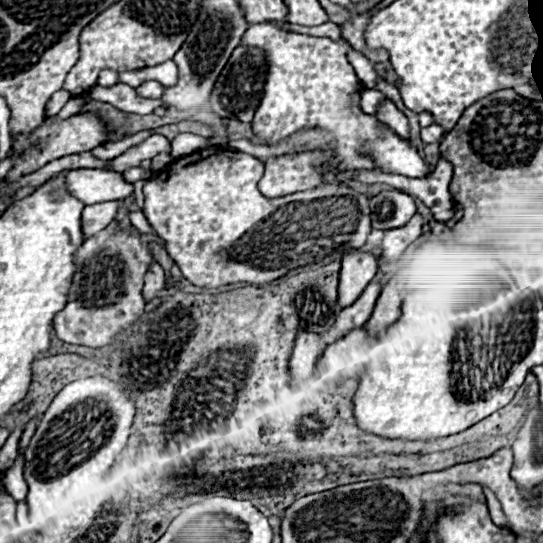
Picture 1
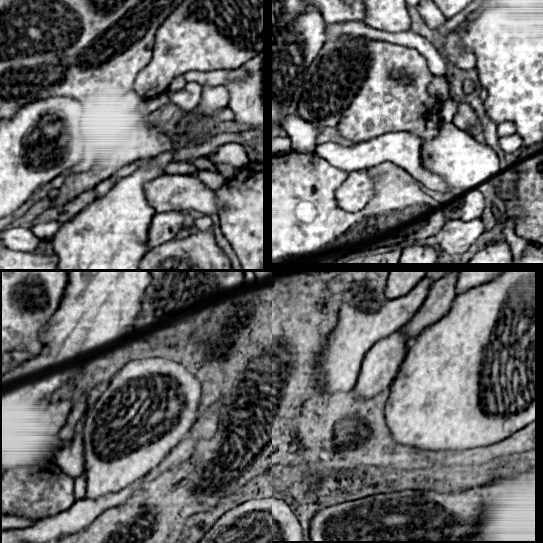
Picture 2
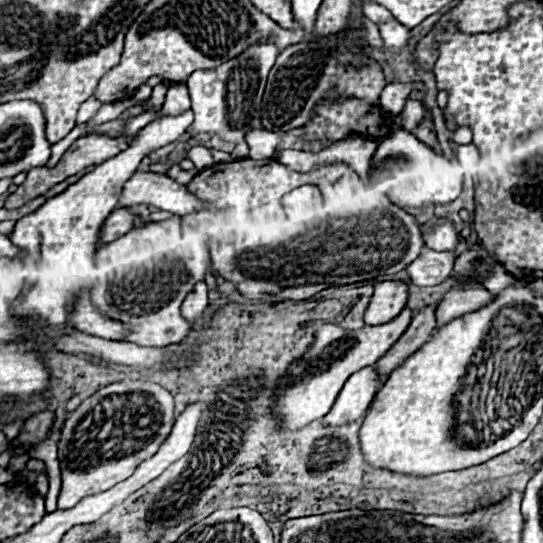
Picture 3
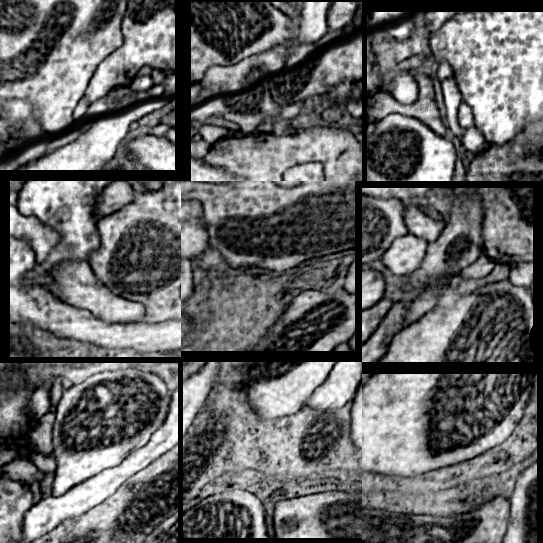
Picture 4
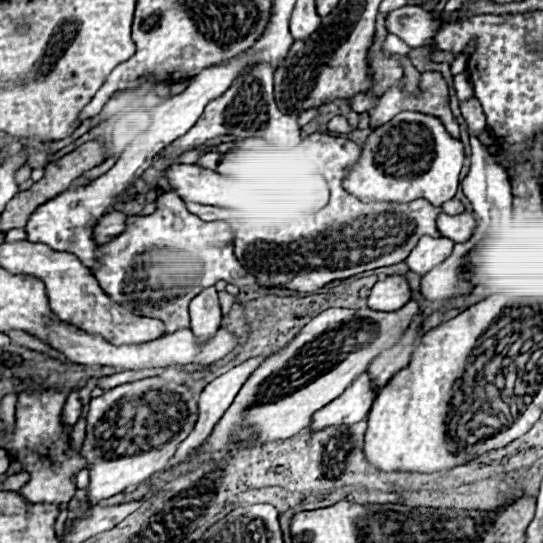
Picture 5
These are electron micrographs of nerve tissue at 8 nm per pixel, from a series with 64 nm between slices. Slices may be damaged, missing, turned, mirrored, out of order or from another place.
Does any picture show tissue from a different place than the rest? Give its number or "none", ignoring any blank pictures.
none

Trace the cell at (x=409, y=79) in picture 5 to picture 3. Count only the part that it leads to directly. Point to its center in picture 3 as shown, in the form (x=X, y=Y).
(x=411, y=116)

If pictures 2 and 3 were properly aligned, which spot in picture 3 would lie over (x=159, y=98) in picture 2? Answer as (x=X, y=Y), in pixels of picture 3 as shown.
(x=125, y=101)

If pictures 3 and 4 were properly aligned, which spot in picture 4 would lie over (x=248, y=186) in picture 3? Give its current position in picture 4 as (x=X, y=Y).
(x=255, y=163)

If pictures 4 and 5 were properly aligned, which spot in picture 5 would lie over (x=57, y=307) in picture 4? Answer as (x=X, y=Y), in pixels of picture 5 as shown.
(x=66, y=330)

